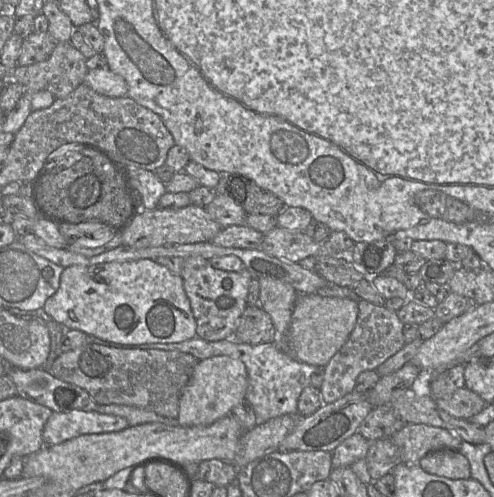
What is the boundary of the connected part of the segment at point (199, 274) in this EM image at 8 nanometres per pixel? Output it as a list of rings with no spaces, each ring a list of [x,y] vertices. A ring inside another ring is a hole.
[[[190,256],[183,261],[181,277],[196,321],[196,336],[206,341],[234,339],[240,317],[248,307],[247,295],[252,280],[250,273],[246,269],[239,272],[216,269],[208,259]],[[225,278],[232,281],[230,289],[224,289],[222,286]]]

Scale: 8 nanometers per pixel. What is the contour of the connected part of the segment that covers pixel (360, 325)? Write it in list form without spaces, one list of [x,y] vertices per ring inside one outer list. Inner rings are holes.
[[[358,299],[357,305],[358,318],[353,331],[341,349],[324,366],[324,379],[319,389],[324,404],[332,403],[354,391],[356,380],[362,372],[377,370],[406,344],[404,323],[397,312],[364,299]]]

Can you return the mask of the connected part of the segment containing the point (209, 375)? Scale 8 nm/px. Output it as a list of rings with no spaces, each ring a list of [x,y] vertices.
[[[214,356],[198,362],[179,400],[178,423],[182,427],[208,426],[230,415],[232,409],[246,400],[248,374],[240,360]]]

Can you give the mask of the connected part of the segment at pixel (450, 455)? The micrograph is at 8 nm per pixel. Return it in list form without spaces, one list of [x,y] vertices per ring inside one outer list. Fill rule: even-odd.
[[[457,450],[433,451],[424,456],[418,465],[429,474],[449,479],[468,479],[471,477],[468,459]]]

